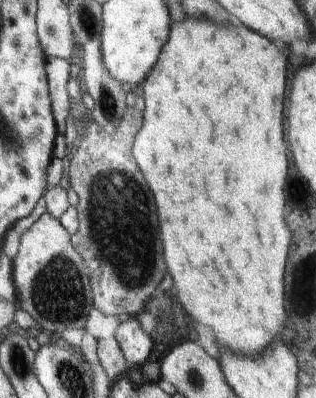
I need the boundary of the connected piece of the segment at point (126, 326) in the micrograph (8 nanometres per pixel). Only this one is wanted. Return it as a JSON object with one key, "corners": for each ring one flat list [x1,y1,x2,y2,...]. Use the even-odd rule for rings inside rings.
{"corners":[[136,316,125,317,119,324,116,333,116,342,124,358,132,364,143,364,152,354,154,342,152,338,142,330]]}

